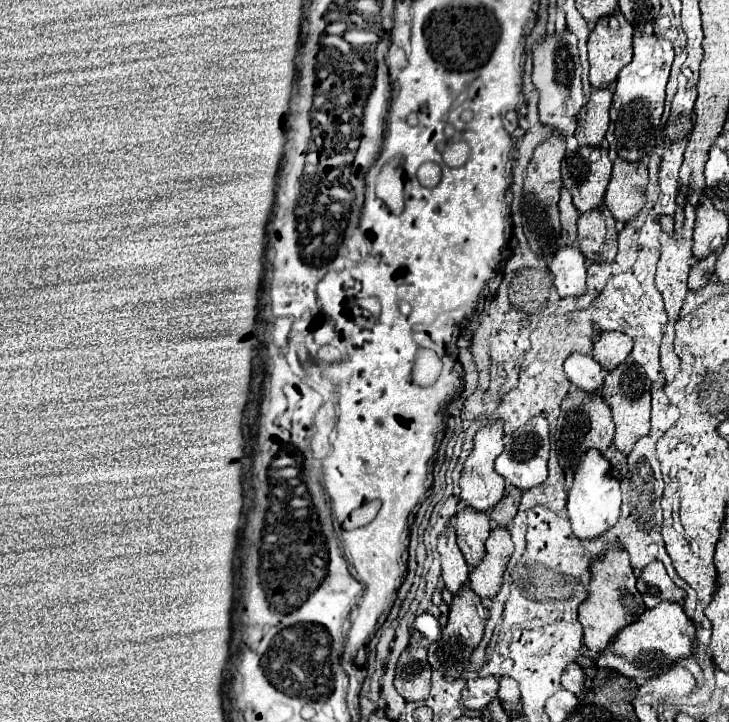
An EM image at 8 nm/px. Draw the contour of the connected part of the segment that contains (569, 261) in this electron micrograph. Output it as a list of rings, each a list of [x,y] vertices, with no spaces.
[[[566,245],[556,249],[552,263],[550,263],[550,271],[554,273],[554,285],[558,289],[560,297],[578,297],[586,291],[586,257],[582,255],[582,251],[574,245]]]

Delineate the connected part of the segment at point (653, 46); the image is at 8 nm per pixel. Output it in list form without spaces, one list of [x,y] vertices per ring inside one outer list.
[[[656,35],[634,37],[634,59],[618,73],[610,107],[610,127],[606,133],[610,149],[614,149],[626,161],[638,161],[640,155],[650,153],[656,145],[654,129],[662,117],[664,87],[668,83],[672,61],[674,47],[668,39]]]

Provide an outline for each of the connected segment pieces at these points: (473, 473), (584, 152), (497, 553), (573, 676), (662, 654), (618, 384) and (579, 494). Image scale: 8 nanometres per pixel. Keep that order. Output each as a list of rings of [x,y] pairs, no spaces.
[[[492,421],[486,427],[480,427],[478,433],[474,435],[474,447],[472,453],[468,455],[462,475],[460,475],[460,499],[464,501],[464,505],[474,507],[476,511],[488,511],[492,509],[504,495],[504,479],[500,479],[500,475],[496,475],[494,471],[494,459],[502,453],[504,449],[504,429],[500,421]]]
[[[578,147],[574,153],[562,159],[562,181],[564,187],[570,189],[574,205],[580,213],[586,213],[602,205],[602,197],[608,187],[610,173],[612,173],[612,161],[608,159],[606,147]]]
[[[494,527],[486,541],[484,559],[470,571],[470,587],[480,599],[492,599],[502,585],[504,569],[514,551],[508,527]]]
[[[570,663],[562,675],[562,687],[572,691],[574,695],[580,695],[582,683],[584,683],[584,671],[580,669],[578,663]]]
[[[664,601],[658,603],[654,609],[646,609],[642,619],[630,623],[612,639],[612,647],[606,647],[598,659],[594,661],[596,667],[612,669],[628,679],[650,679],[668,671],[674,663],[678,663],[682,655],[694,653],[694,625],[686,617],[684,609],[678,603]]]
[[[632,361],[620,363],[620,367],[614,367],[612,371],[606,373],[602,397],[610,405],[614,415],[614,423],[616,423],[614,445],[618,451],[630,453],[632,445],[640,437],[648,435],[650,431],[650,379],[646,377],[644,369],[638,363],[632,363]]]
[[[588,449],[576,465],[574,483],[568,491],[568,517],[572,521],[574,535],[578,539],[594,539],[600,533],[608,531],[620,515],[620,481],[610,475],[608,459],[596,451]]]

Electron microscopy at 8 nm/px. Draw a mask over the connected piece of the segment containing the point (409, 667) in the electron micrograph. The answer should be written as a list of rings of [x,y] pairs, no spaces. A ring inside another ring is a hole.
[[[412,643],[402,651],[396,663],[394,687],[406,701],[424,701],[428,697],[430,665],[426,659],[426,647]]]

